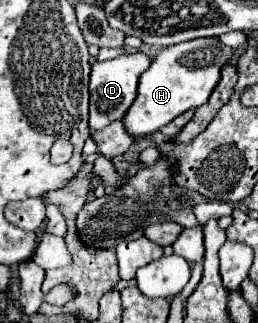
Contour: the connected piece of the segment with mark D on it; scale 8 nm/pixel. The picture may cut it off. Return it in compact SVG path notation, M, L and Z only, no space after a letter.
M138 51L132 55L120 55L110 61L96 61L90 73L90 127L104 129L116 119L122 119L128 111L128 105L136 99L136 87L140 75L150 67L152 57Z

